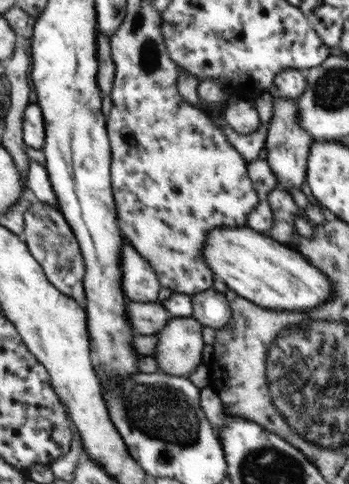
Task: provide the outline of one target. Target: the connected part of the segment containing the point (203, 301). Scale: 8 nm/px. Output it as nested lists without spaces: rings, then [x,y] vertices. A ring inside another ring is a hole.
[[[214,288],[192,295],[192,307],[192,317],[203,327],[219,329],[227,325],[232,317],[227,296]]]

